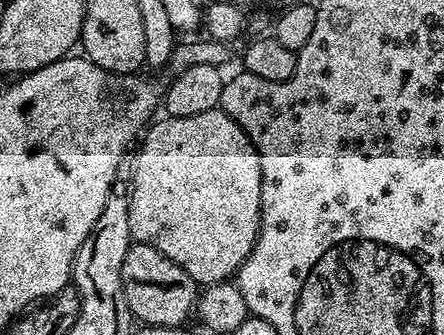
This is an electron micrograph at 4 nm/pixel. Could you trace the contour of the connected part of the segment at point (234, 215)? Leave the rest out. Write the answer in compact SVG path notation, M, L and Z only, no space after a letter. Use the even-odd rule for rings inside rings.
M219 107L210 111L202 111L202 115L186 115L185 117L165 116L163 120L160 122L157 120L155 123L147 126L146 132L139 142L139 145L141 144L140 150L138 150L139 145L135 150L135 153L137 153L136 166L132 169L133 189L132 193L129 192L127 194L128 210L130 211L130 235L133 242L149 245L158 251L162 251L162 255L166 255L166 259L178 263L178 267L182 267L182 271L186 271L186 275L190 275L190 279L194 279L197 286L216 285L220 281L235 278L236 272L250 255L250 251L256 242L256 237L260 234L262 167L260 166L256 149L250 143L246 131L242 131L242 127L238 127L238 123L234 123L234 119L230 119L230 115L226 115L224 110Z

